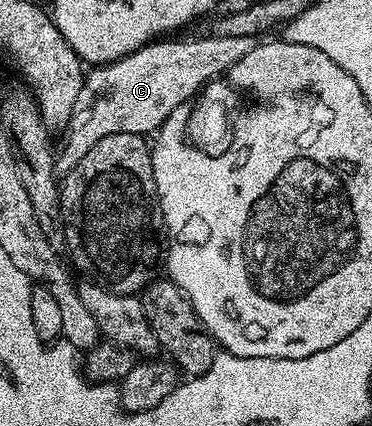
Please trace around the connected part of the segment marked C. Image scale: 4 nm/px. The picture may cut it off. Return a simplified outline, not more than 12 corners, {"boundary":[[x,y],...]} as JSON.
{"boundary":[[257,39],[149,42],[92,66],[56,172],[113,133],[147,137]]}

